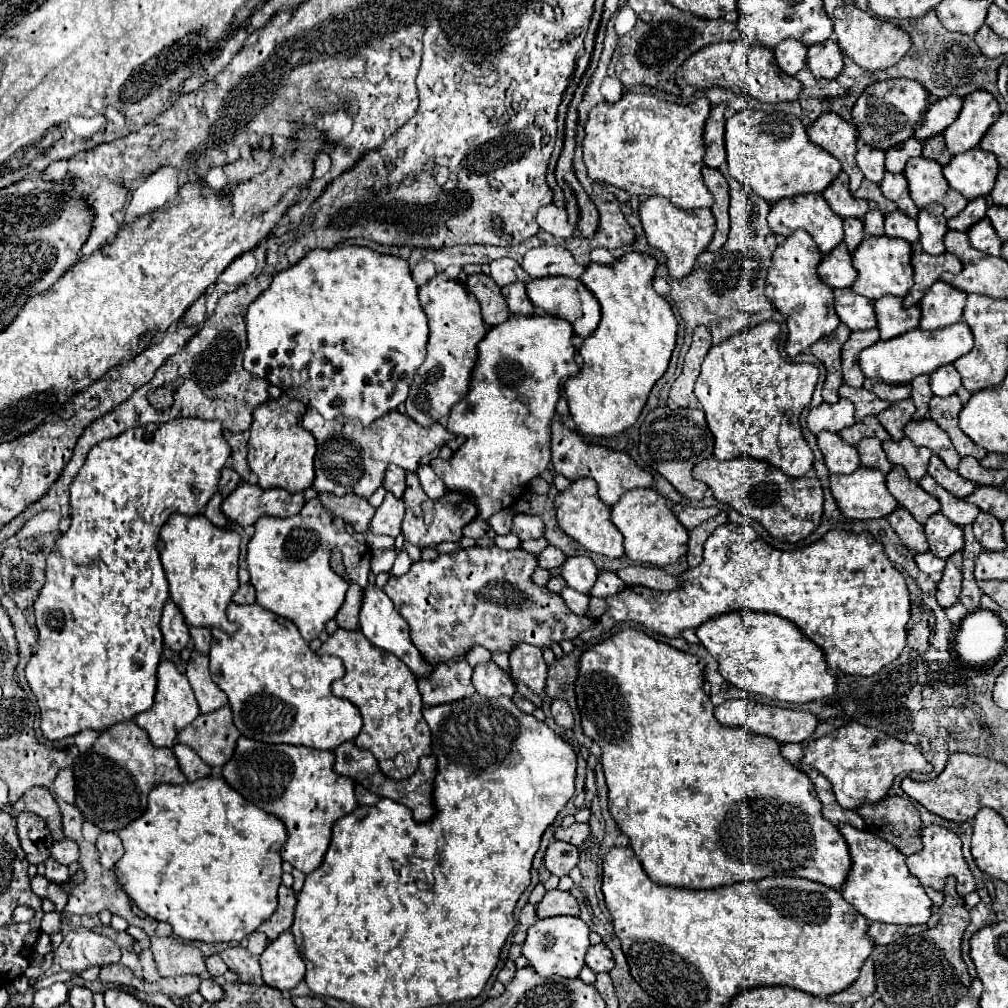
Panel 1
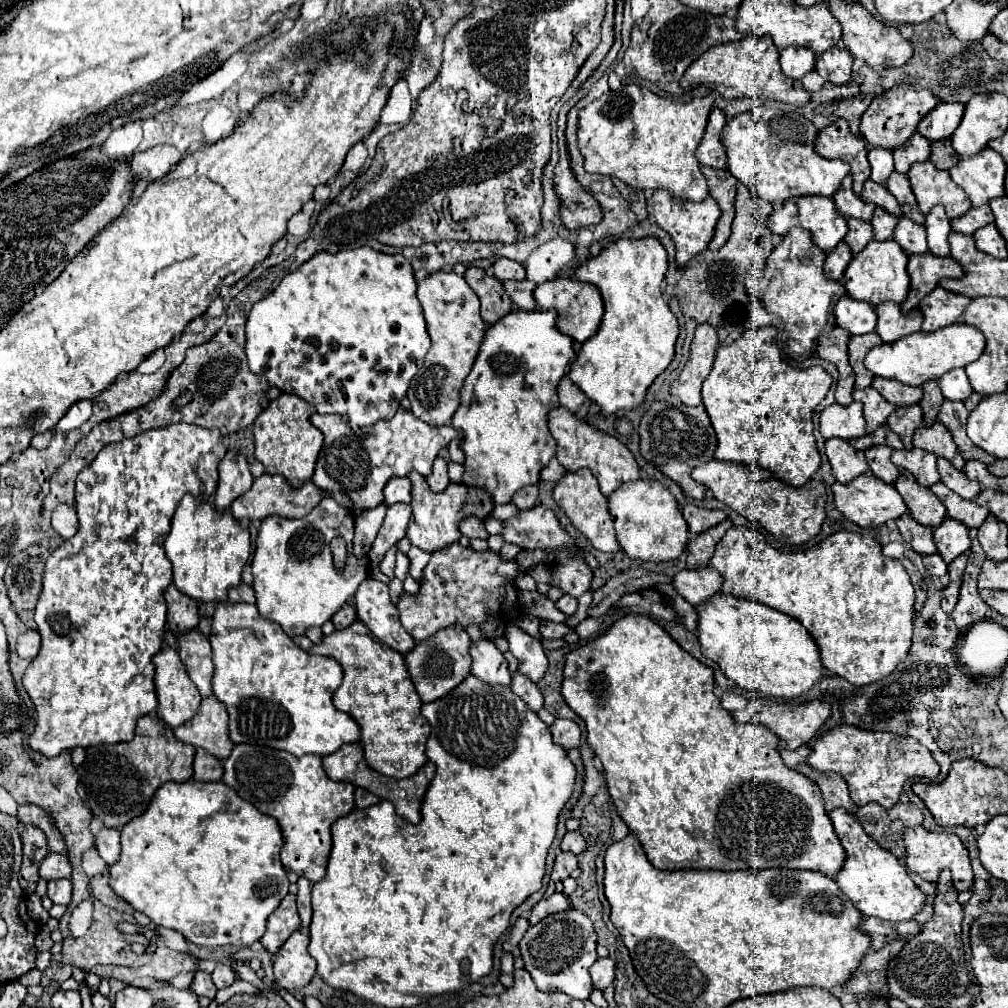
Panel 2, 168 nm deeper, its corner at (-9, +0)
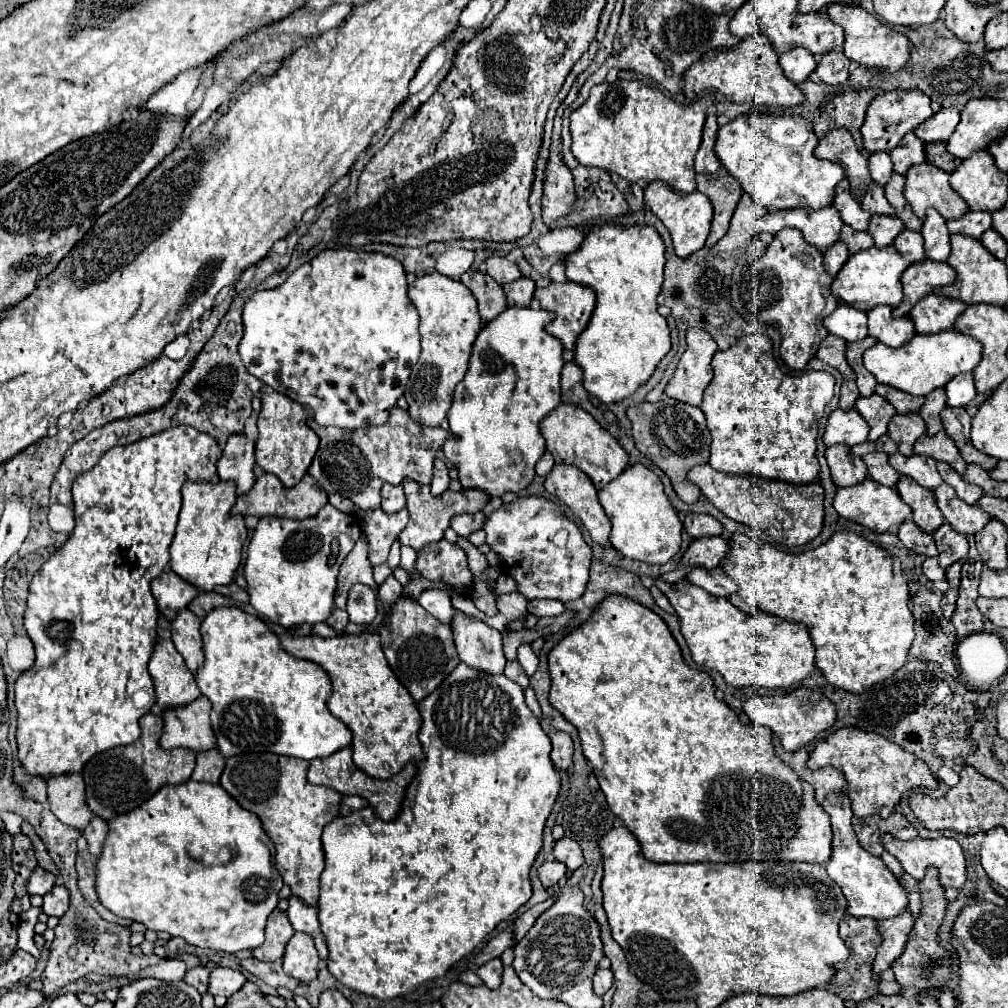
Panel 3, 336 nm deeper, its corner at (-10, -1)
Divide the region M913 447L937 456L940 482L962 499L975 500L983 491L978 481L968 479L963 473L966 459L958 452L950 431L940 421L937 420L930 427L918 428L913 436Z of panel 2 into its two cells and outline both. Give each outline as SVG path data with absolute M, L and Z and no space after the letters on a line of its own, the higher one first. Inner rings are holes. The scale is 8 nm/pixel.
M938 420L930 427L921 426L917 429L913 436L913 447L950 461L956 469L964 470L966 465L966 459L958 452L950 431Z
M937 457L937 468L940 482L962 499L975 500L980 491L983 491L978 481L968 479L963 470L956 469L950 464L950 461L942 457Z

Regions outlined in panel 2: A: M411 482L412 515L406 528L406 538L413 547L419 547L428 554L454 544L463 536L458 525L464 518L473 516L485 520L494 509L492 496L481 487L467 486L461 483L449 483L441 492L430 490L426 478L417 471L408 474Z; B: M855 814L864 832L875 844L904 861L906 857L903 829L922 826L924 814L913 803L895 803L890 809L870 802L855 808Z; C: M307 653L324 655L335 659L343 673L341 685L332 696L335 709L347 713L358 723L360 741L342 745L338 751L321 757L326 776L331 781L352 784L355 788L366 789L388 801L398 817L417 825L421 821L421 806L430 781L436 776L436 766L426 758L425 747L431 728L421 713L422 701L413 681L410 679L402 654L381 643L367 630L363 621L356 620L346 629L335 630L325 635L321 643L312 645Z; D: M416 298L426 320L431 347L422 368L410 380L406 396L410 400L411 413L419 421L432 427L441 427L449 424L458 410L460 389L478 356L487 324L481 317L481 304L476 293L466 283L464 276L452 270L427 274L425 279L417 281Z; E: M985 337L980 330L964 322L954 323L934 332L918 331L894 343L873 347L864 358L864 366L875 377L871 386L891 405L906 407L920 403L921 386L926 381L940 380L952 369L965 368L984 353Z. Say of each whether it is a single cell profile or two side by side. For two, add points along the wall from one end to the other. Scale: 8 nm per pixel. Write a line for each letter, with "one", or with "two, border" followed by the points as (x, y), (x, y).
A: one
B: one
C: two, border (359, 741), (362, 759), (371, 768), (387, 777), (404, 778), (428, 762)
D: one
E: two, border (875, 376), (895, 379), (903, 384), (920, 387)

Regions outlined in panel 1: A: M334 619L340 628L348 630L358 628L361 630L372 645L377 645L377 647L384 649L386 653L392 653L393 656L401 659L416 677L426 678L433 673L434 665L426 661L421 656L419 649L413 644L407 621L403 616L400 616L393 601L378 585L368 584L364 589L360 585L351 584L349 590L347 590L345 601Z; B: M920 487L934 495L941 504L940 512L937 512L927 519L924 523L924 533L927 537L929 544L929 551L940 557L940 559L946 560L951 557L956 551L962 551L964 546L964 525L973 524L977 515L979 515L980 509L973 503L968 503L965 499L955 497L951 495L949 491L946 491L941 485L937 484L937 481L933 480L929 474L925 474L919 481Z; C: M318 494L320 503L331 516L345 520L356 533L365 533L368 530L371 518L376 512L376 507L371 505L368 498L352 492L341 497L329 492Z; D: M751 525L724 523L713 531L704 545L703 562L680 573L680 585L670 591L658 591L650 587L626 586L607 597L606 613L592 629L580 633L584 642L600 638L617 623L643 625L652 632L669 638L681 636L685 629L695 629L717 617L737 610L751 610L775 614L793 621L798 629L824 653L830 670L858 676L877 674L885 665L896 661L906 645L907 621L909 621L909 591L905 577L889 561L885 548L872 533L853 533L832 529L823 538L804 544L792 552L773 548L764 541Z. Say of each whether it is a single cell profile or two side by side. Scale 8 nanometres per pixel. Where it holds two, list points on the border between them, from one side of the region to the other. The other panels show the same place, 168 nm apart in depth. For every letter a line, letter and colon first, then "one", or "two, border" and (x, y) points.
A: two, border (364, 589), (362, 592), (362, 604), (358, 613), (358, 628)
B: two, border (939, 512), (951, 520), (962, 528)
C: one
D: one

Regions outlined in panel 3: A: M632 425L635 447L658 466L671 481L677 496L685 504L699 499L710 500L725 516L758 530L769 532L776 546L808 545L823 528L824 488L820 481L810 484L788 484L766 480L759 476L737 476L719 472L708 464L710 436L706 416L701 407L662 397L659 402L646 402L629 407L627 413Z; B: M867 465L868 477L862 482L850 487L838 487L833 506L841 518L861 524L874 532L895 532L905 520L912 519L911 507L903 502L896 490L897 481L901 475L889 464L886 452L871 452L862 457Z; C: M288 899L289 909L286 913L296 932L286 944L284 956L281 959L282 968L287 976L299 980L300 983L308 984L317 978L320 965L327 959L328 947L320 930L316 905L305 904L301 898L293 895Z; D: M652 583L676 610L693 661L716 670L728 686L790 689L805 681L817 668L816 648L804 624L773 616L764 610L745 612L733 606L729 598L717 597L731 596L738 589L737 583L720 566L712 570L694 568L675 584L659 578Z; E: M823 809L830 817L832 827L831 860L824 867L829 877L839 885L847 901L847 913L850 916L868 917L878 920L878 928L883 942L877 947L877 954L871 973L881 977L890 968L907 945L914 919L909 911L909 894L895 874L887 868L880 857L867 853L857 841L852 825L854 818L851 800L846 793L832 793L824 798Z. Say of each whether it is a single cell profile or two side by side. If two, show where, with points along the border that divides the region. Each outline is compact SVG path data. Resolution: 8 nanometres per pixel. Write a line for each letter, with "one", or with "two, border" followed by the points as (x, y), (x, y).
A: two, border (707, 464), (695, 465), (686, 474), (686, 477), (697, 486), (703, 497)
B: two, border (868, 477), (874, 479), (879, 484), (895, 488)
C: two, border (296, 932), (299, 930), (304, 931), (311, 937), (319, 959), (322, 962)
D: two, border (684, 578), (700, 587), (716, 597)
E: two, border (908, 909), (894, 917), (878, 920)

